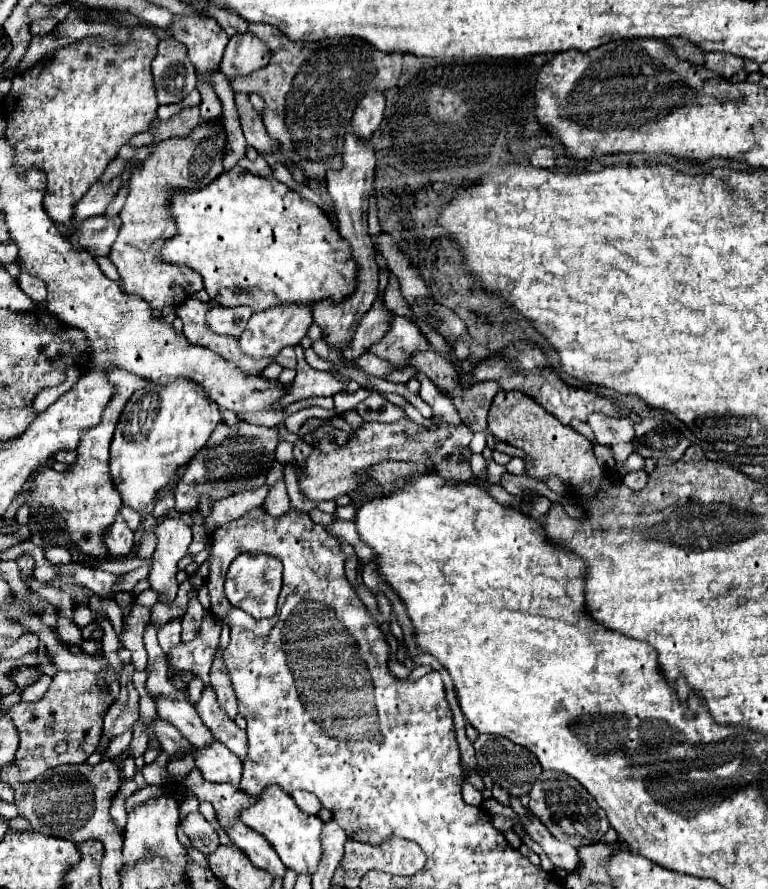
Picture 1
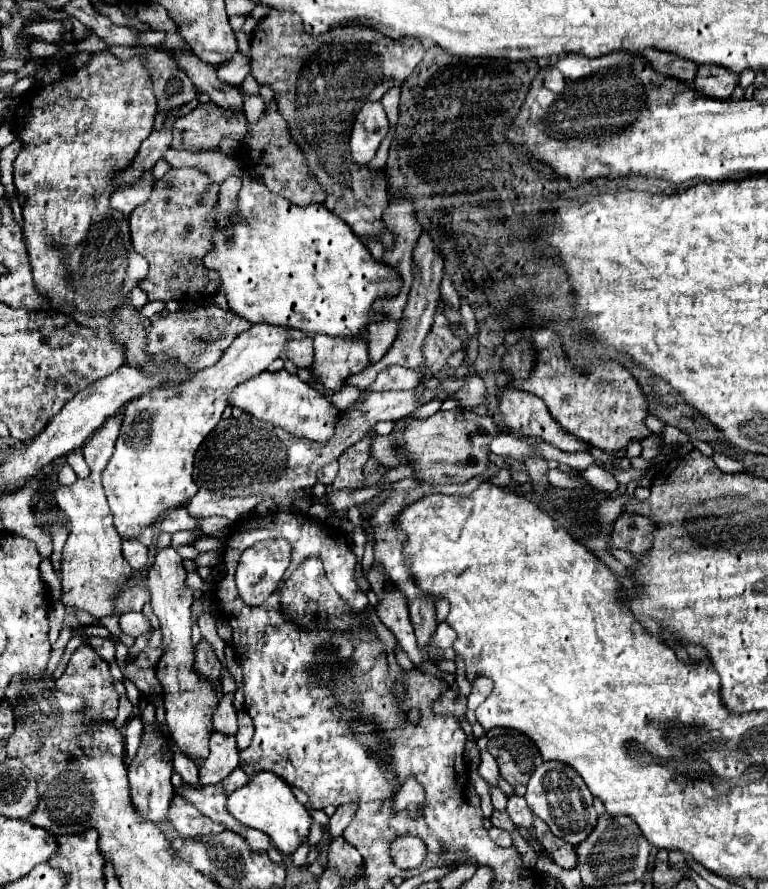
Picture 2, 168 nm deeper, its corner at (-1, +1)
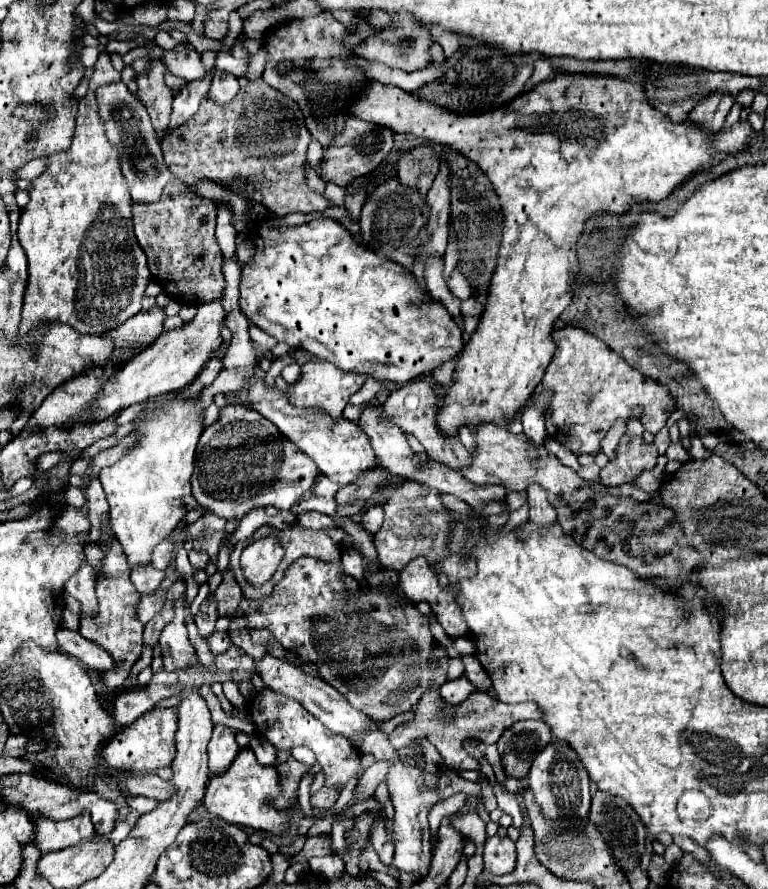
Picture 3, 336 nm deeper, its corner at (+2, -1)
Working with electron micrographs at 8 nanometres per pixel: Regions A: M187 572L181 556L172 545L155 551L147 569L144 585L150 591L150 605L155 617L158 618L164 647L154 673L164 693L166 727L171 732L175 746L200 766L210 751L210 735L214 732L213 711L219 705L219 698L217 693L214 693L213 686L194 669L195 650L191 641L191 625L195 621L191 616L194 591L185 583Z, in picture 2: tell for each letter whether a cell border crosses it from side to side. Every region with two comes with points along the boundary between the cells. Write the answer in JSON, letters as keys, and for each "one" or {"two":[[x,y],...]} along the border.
{"A":"one"}

